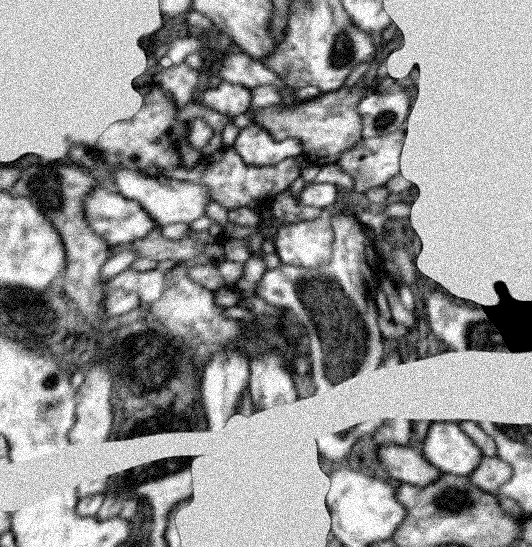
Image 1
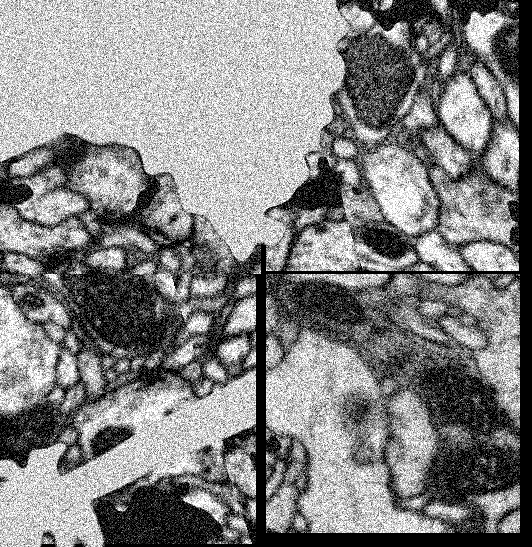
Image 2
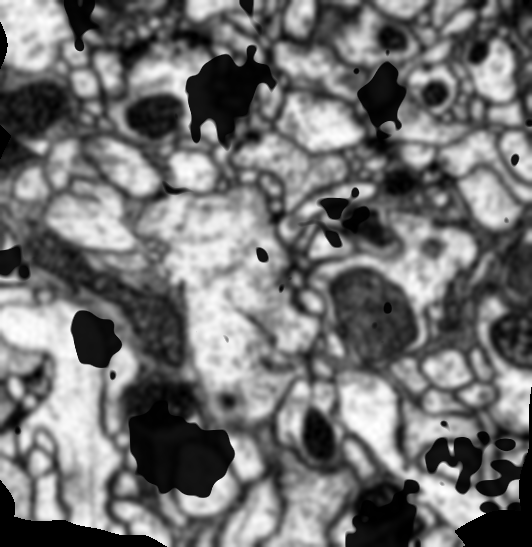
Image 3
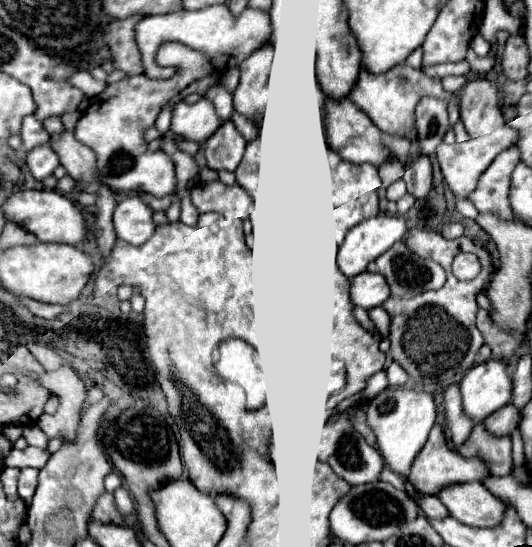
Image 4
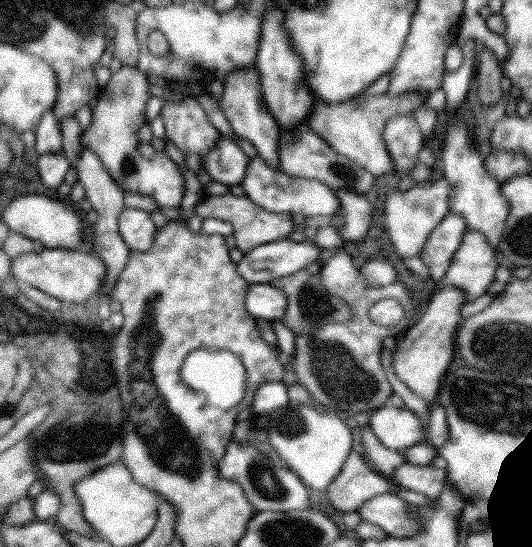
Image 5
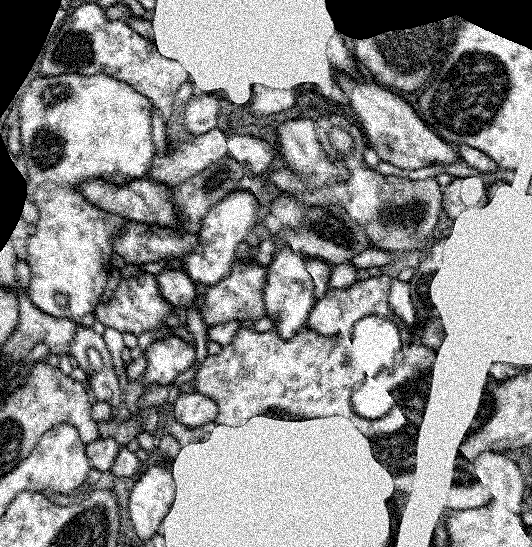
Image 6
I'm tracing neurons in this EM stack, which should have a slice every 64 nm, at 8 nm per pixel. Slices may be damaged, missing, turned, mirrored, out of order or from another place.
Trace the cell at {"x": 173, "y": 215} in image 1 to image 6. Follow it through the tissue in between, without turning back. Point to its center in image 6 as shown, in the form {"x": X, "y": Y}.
{"x": 193, "y": 410}

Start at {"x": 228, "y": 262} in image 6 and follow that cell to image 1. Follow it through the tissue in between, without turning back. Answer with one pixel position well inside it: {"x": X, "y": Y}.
{"x": 254, "y": 143}

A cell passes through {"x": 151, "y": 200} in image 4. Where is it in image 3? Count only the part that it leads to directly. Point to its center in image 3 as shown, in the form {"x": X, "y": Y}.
{"x": 221, "y": 155}

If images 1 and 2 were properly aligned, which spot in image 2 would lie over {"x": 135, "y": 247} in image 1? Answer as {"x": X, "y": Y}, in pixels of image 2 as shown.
{"x": 460, "y": 293}

